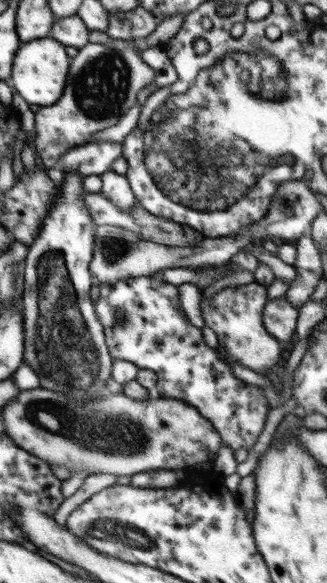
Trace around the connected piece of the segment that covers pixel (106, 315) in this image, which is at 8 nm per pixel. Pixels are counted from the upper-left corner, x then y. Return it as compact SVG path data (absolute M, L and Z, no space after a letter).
M153 277L128 278L111 286L101 286L99 300L94 304L97 316L106 327L106 344L115 359L124 359L137 365L139 369L148 369L158 374L159 384L153 391L156 395L170 396L198 408L203 416L214 425L231 449L251 448L261 435L271 410L263 388L247 384L233 376L229 364L220 360L215 350L209 349L203 341L203 335L179 311L181 308L179 287L157 280Z

